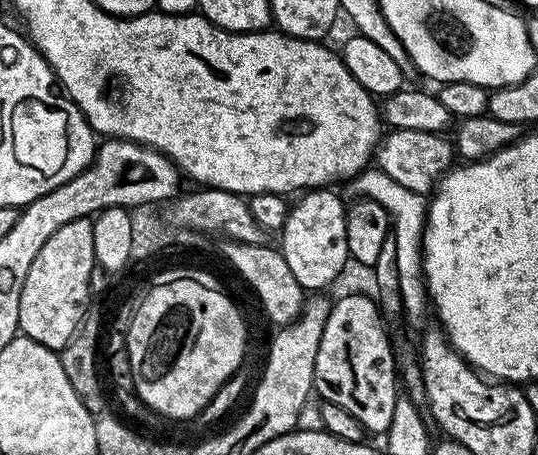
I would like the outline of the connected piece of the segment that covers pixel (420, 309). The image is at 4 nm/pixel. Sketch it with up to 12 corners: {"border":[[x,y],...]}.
{"border":[[367,168],[343,183],[343,201],[376,200],[390,216],[403,313],[430,308],[422,264],[428,204]]}

